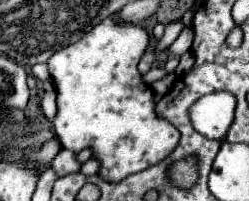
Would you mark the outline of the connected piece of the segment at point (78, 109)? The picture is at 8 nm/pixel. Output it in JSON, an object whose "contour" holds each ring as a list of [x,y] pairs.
{"contour":[[[105,18],[79,42],[57,50],[49,58],[49,74],[55,82],[57,92],[57,114],[53,118],[53,130],[63,148],[79,154],[91,148],[93,158],[99,162],[97,174],[107,182],[121,182],[129,174],[141,172],[149,166],[165,160],[179,144],[179,130],[155,112],[153,90],[143,82],[137,64],[149,46],[149,32],[137,24],[115,22],[115,18]]]}

